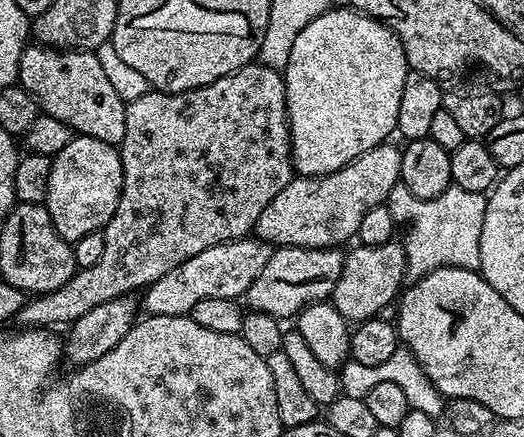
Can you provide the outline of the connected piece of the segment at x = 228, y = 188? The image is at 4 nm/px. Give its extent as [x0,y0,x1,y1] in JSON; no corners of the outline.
[16,63,294,329]

